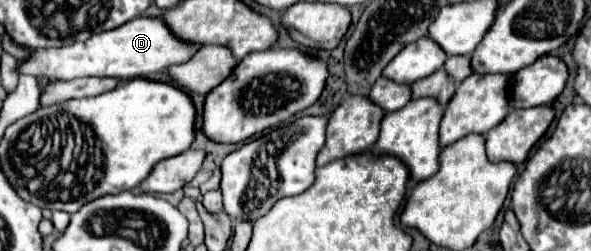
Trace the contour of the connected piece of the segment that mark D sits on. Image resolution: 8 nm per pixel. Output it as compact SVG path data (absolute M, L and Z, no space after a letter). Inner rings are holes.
M138 17L114 31L92 35L84 43L62 45L58 49L38 49L30 53L30 59L18 65L20 73L32 77L48 77L54 81L72 81L76 77L120 77L134 79L168 69L178 63L186 63L202 45L178 39L170 27L158 17Z

